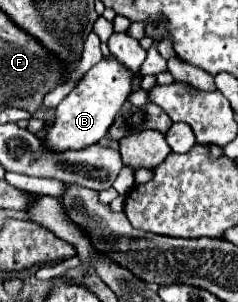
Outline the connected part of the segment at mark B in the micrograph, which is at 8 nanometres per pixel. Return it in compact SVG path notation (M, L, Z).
M113 57L101 59L95 67L91 67L85 73L83 81L79 81L77 87L55 109L55 121L41 137L45 149L53 153L63 153L99 143L109 131L123 103L127 101L127 95L131 93L131 81L133 81L131 71L125 65L121 65L117 59Z

